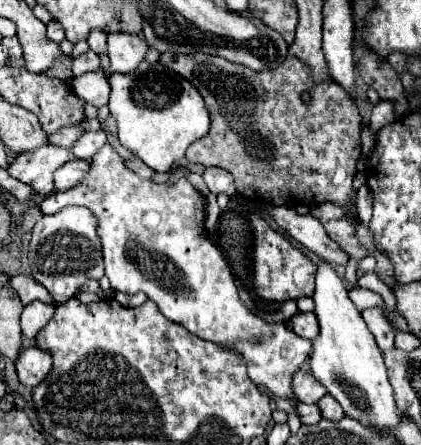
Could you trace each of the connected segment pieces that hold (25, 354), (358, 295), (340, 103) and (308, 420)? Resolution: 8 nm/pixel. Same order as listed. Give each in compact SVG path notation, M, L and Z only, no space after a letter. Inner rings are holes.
M37 346L25 348L17 360L19 380L21 384L31 388L41 384L41 380L45 380L51 368L53 368L53 356L47 356L47 352Z
M355 288L355 290L349 290L349 298L353 300L353 304L359 308L359 310L365 310L365 308L371 308L371 306L383 306L383 298L371 290L365 290L365 288Z
M203 52L195 54L161 54L161 62L171 68L173 72L181 74L193 86L203 94L205 106L211 114L211 130L205 138L191 144L187 150L187 160L197 162L203 166L219 166L233 174L237 192L251 200L261 200L277 206L315 206L323 202L333 202L341 206L347 214L347 218L355 226L357 240L367 248L369 256L377 260L377 274L383 282L389 282L393 278L393 264L391 260L377 250L375 240L371 236L371 230L367 224L361 222L357 216L357 206L351 206L351 200L357 198L357 192L353 190L353 178L357 172L357 162L361 156L361 144L359 144L359 130L361 130L361 116L353 100L345 94L345 90L335 82L317 82L309 80L309 66L295 56L287 56L285 62L277 70L265 70L265 72L253 72L247 66L233 64L221 56L211 56ZM309 92L313 102L303 104L301 94Z
M299 404L297 414L299 414L303 424L317 424L317 422L323 420L321 410L317 408L317 404Z

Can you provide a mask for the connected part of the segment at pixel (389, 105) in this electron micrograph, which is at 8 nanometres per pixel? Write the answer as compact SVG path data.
M379 102L375 108L373 108L373 114L371 114L371 130L377 132L379 128L383 128L385 124L391 124L395 120L395 112L393 112L393 102Z

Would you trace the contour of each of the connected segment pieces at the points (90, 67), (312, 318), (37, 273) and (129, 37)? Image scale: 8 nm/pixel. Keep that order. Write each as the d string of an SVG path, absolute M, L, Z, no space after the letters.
M89 50L87 54L73 60L73 74L75 76L81 76L81 74L93 72L93 70L99 70L99 56L93 50Z
M313 312L295 314L293 320L291 320L291 328L293 328L293 332L299 334L301 338L315 340L315 338L317 338L317 316L315 316Z
M67 206L59 210L57 214L39 218L33 228L31 242L29 242L29 268L31 268L33 278L49 290L49 294L53 296L57 304L63 304L65 300L73 298L75 292L87 280L101 280L105 274L105 268L103 268L101 238L97 236L97 218L87 208L81 208L81 206Z
M109 34L107 36L107 54L111 58L111 72L133 72L149 50L145 40L135 34Z

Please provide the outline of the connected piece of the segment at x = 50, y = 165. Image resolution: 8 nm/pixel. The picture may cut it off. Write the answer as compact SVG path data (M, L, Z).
M49 144L33 152L17 154L15 162L9 164L7 172L23 184L29 184L37 194L49 196L57 192L53 184L53 172L57 172L57 168L61 168L61 164L65 164L67 160L69 150Z

